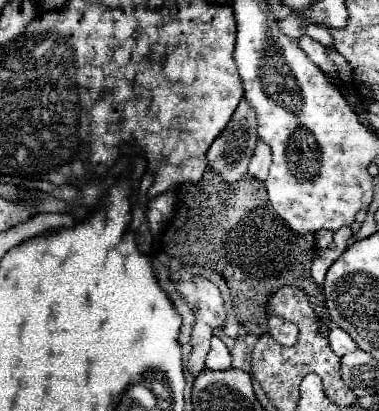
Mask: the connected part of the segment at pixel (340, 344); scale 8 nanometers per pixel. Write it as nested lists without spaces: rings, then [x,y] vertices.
[[[339,327],[331,329],[331,333],[329,333],[329,345],[331,345],[333,353],[337,353],[339,357],[343,357],[343,355],[347,355],[347,353],[351,353],[351,351],[357,349],[357,343],[343,329],[339,329]]]

